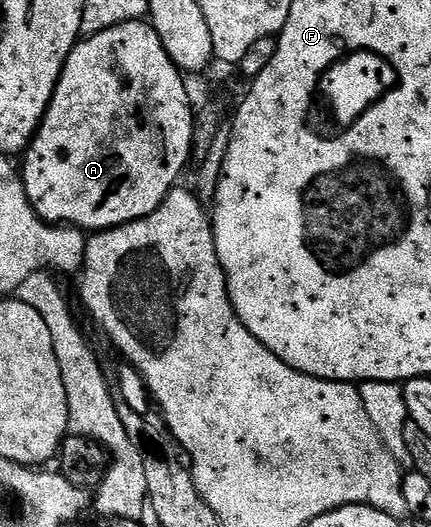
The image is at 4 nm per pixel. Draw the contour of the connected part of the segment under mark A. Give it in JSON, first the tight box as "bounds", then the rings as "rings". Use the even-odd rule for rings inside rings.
{"bounds":[23,21,194,232],"rings":[[[151,21],[123,22],[114,28],[106,28],[97,34],[89,34],[81,37],[76,46],[70,52],[66,64],[60,73],[58,84],[52,93],[50,104],[46,108],[40,127],[36,129],[36,135],[32,137],[32,143],[23,151],[24,191],[32,205],[32,211],[49,224],[63,224],[74,226],[85,232],[99,232],[113,230],[115,226],[121,226],[127,222],[133,222],[139,218],[150,216],[166,200],[166,196],[177,185],[180,173],[184,165],[189,165],[192,157],[192,119],[194,117],[194,105],[188,99],[188,86],[184,83],[185,75],[170,60],[158,32],[152,26]]]}

